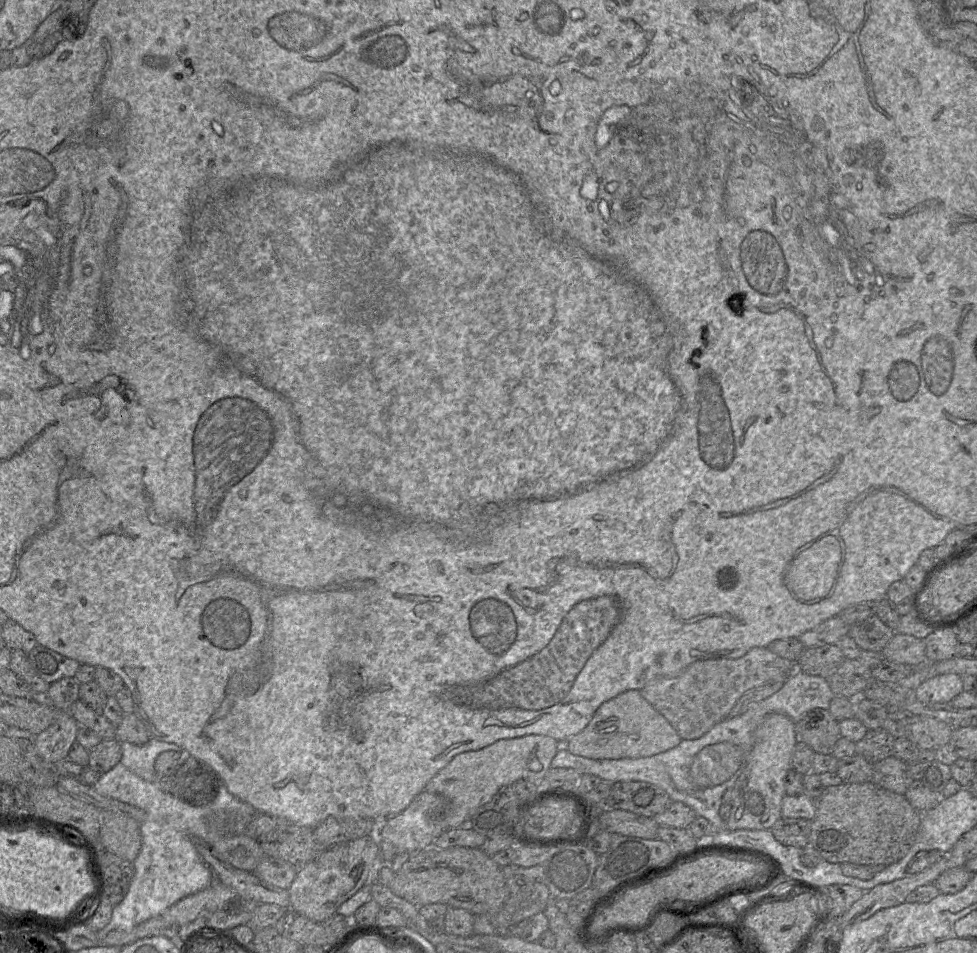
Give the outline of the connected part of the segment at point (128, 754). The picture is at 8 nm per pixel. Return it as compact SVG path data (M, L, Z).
M150 739L142 746L136 746L129 742L122 742L120 744L120 763L141 779L157 783L158 777L155 772L155 760L163 753L162 750L167 751L169 743Z

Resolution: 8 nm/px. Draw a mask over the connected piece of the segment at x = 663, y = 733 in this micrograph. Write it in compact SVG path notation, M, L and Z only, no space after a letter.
M627 690L601 704L588 725L562 746L585 758L624 759L653 756L676 747L681 741L676 730L642 697L640 690Z

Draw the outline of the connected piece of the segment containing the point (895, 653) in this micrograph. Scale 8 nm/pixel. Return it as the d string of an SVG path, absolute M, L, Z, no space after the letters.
M894 633L882 653L885 660L919 667L927 663L925 641L912 635Z

